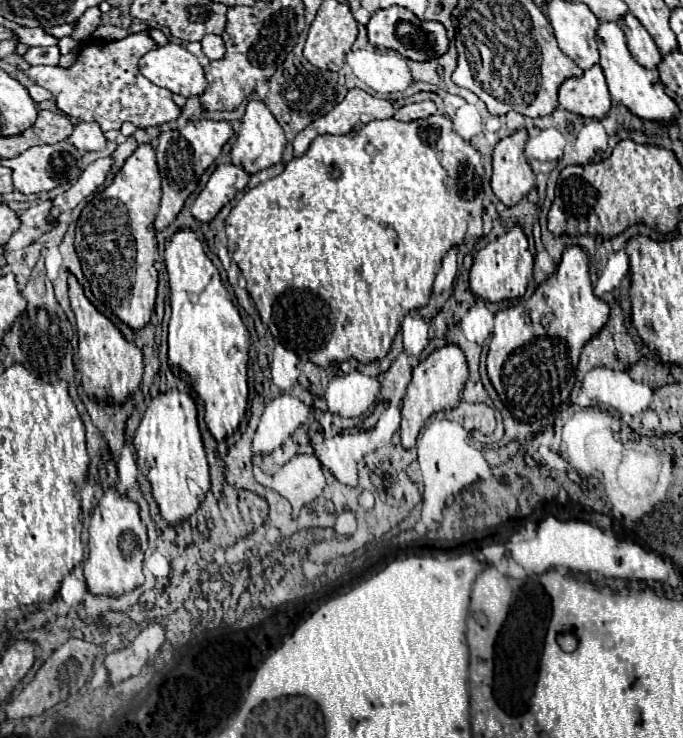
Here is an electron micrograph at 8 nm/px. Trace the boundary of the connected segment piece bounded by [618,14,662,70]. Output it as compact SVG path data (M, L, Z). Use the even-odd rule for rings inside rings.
M626 14L618 22L618 26L626 34L632 58L640 66L654 70L662 62L662 54L660 54L660 50L656 50L656 44L652 42L652 38L648 38L648 32L644 30L644 26L640 26L640 22L636 22L636 18L632 18L632 14Z

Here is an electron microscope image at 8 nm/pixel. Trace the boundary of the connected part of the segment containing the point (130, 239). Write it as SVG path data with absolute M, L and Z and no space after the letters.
M140 144L114 176L114 182L88 200L76 226L76 252L94 296L134 332L144 328L154 314L158 286L154 262L158 258L158 246L152 224L158 204L160 172L156 152L150 144Z

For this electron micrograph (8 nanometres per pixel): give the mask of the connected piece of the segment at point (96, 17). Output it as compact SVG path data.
M88 8L88 10L78 18L76 30L74 30L72 38L74 38L76 42L82 42L82 40L90 38L92 32L100 26L100 16L102 16L102 12L100 12L98 8Z

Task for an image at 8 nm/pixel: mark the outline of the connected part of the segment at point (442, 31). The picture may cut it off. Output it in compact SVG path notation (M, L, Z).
M392 6L392 8L386 8L386 10L374 12L370 22L366 24L366 30L368 30L368 40L370 40L372 46L396 50L404 58L416 60L416 62L440 58L442 54L448 52L448 44L450 44L450 40L446 36L446 28L440 22L420 20L410 10L400 8L400 6Z

